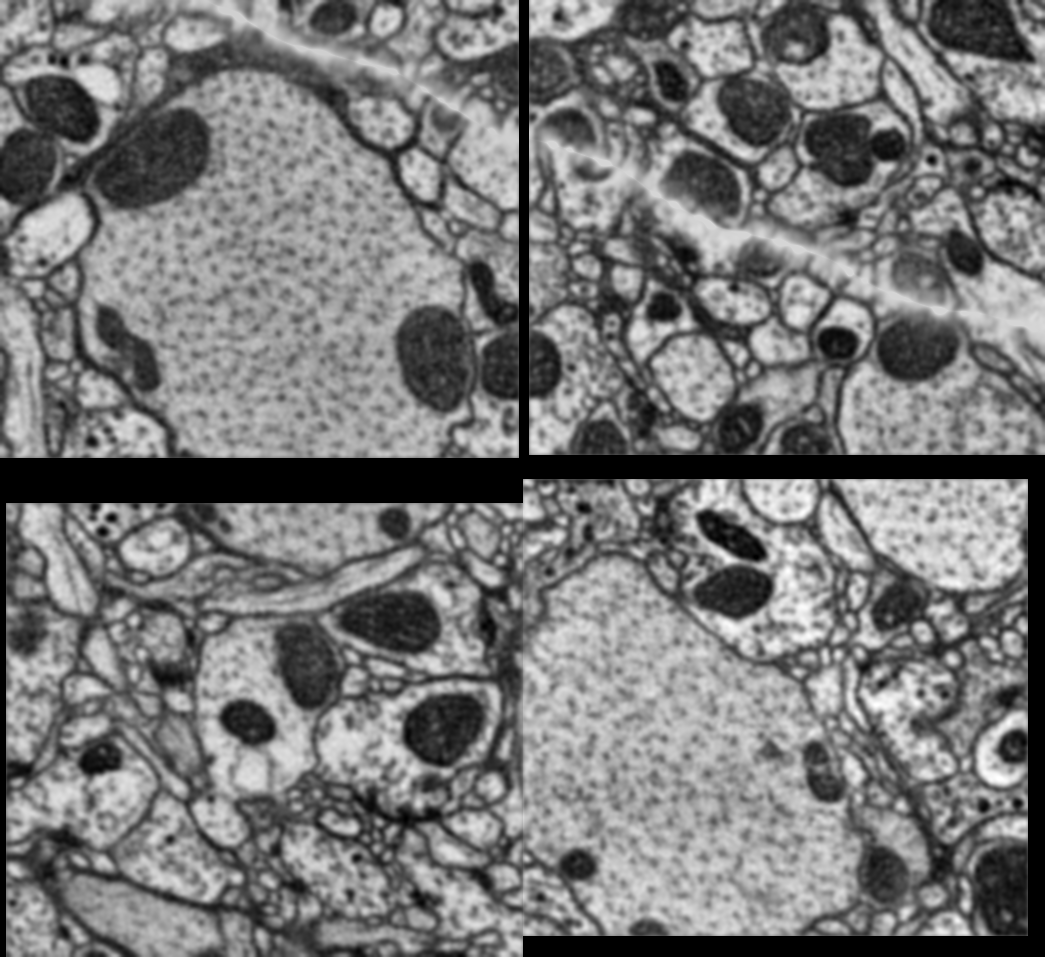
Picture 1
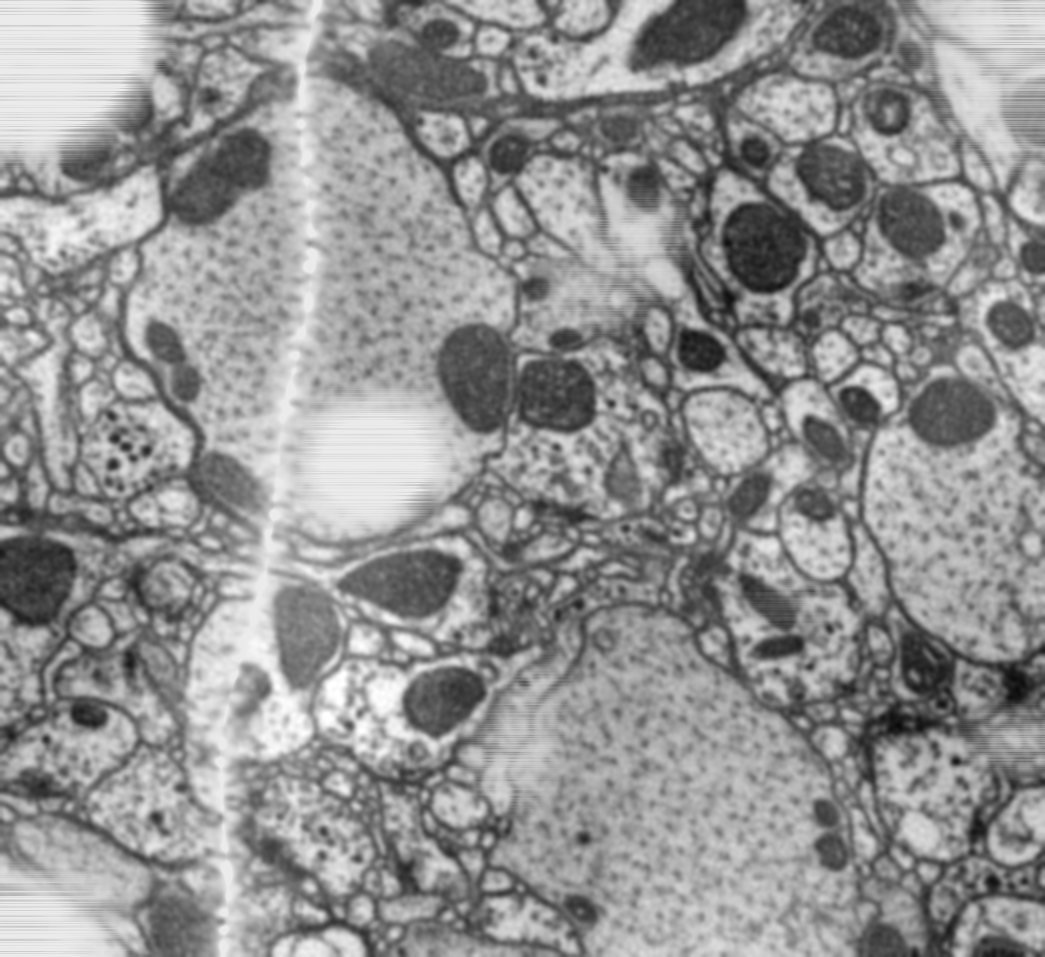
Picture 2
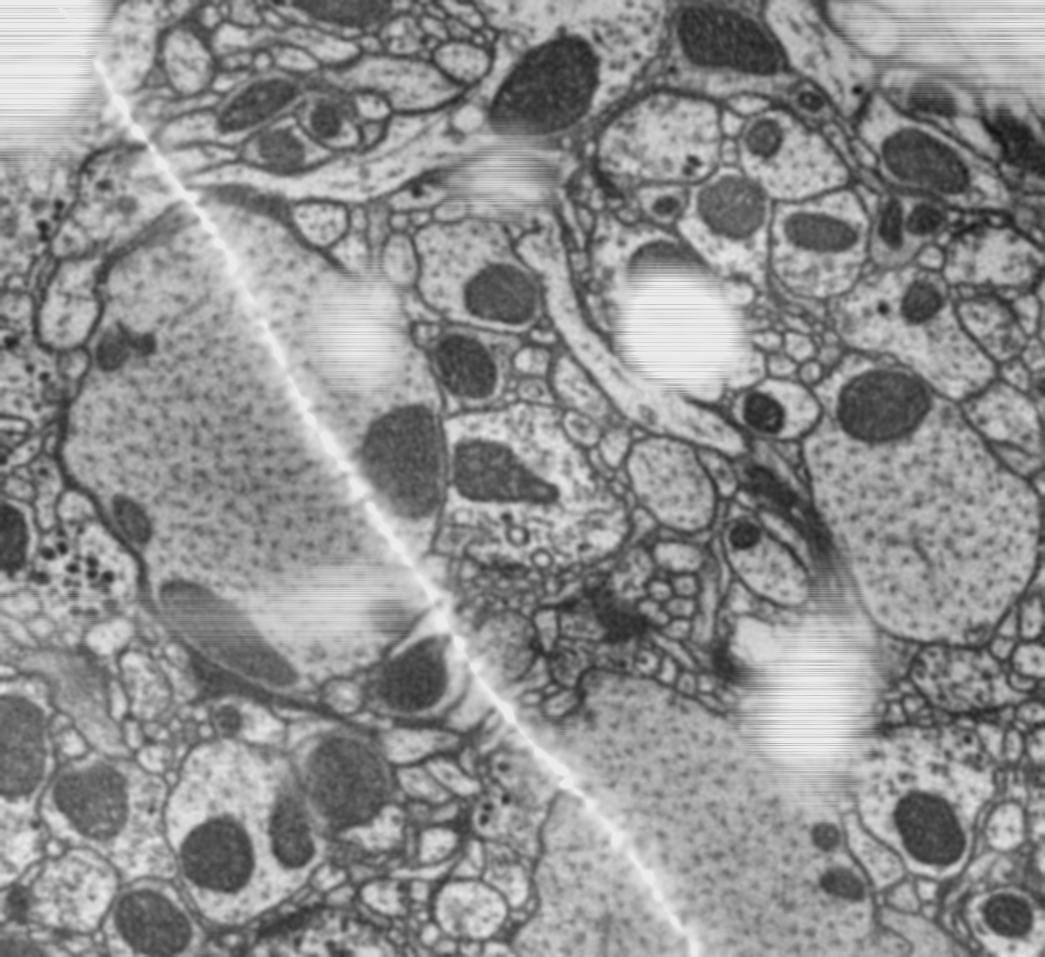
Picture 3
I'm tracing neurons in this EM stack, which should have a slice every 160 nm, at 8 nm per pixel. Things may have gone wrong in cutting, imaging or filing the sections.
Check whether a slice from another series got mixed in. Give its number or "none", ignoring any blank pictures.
none

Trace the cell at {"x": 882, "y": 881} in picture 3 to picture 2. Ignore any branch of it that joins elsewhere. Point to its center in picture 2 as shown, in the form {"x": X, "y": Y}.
{"x": 864, "y": 844}

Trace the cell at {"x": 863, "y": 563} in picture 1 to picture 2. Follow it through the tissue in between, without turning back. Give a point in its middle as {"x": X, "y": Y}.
{"x": 867, "y": 579}

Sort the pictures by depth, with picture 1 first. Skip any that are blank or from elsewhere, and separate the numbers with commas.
1, 2, 3

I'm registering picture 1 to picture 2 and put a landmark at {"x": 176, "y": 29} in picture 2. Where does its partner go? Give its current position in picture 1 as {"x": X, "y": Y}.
{"x": 98, "y": 24}

